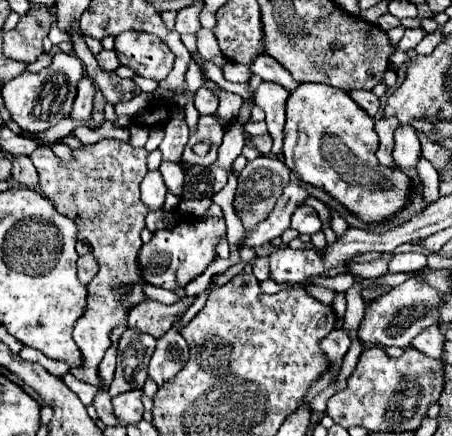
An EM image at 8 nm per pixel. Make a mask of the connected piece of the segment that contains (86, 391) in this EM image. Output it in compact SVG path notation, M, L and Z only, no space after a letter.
M66 374L66 376L64 376L64 382L68 384L68 387L78 396L85 406L92 404L94 396L98 392L97 387L78 380L78 378L72 376L72 374Z

